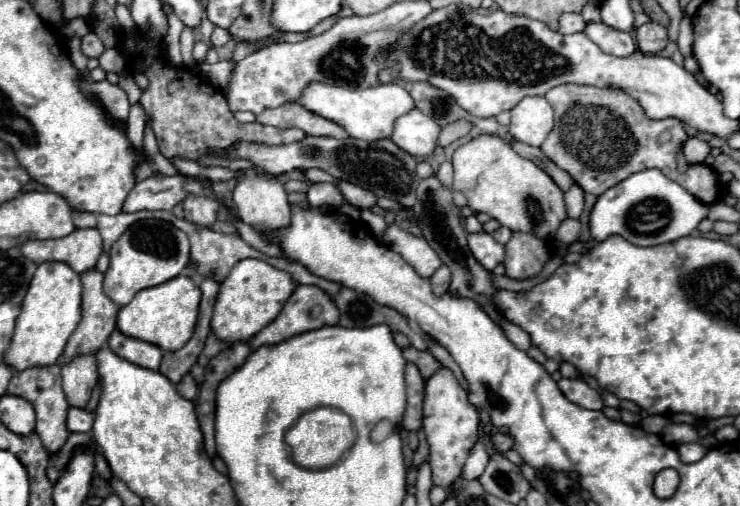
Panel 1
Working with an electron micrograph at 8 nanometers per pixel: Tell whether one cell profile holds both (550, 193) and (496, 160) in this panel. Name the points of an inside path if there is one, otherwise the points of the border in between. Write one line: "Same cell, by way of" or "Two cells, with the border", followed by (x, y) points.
Same cell, by way of (525, 179)

